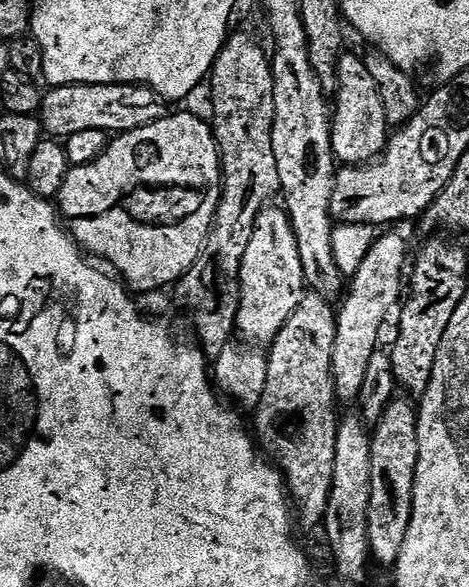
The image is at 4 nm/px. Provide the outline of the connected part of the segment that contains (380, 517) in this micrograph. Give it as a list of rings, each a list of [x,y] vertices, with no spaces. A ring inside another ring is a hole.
[[[394,398],[380,422],[372,430],[371,438],[371,509],[369,510],[369,550],[372,558],[377,559],[389,569],[396,568],[403,545],[407,542],[407,531],[413,516],[413,494],[415,493],[415,467],[419,465],[419,429],[417,428],[418,408],[408,403],[408,398]]]

